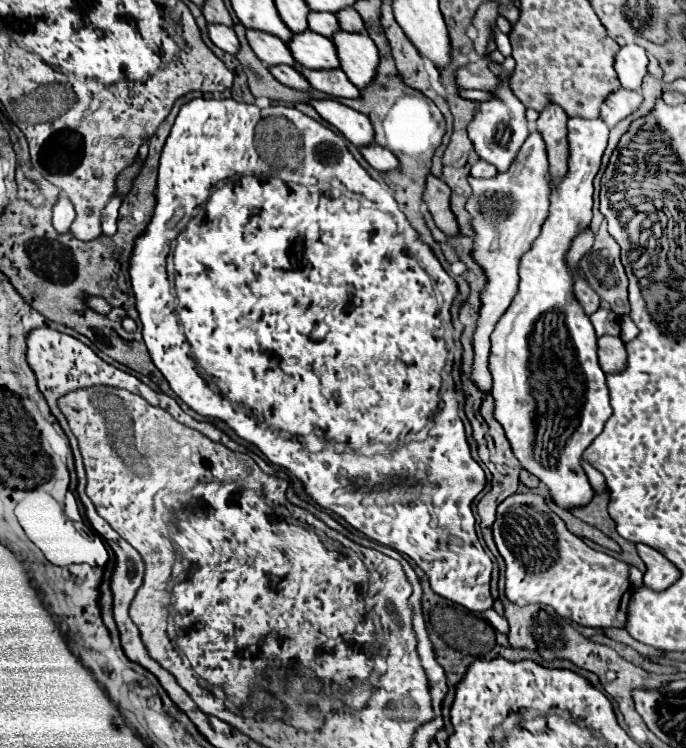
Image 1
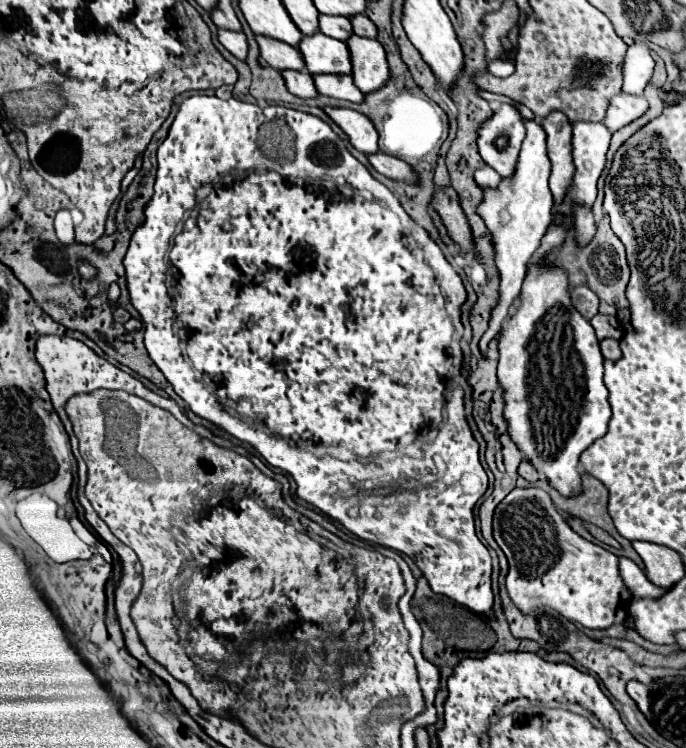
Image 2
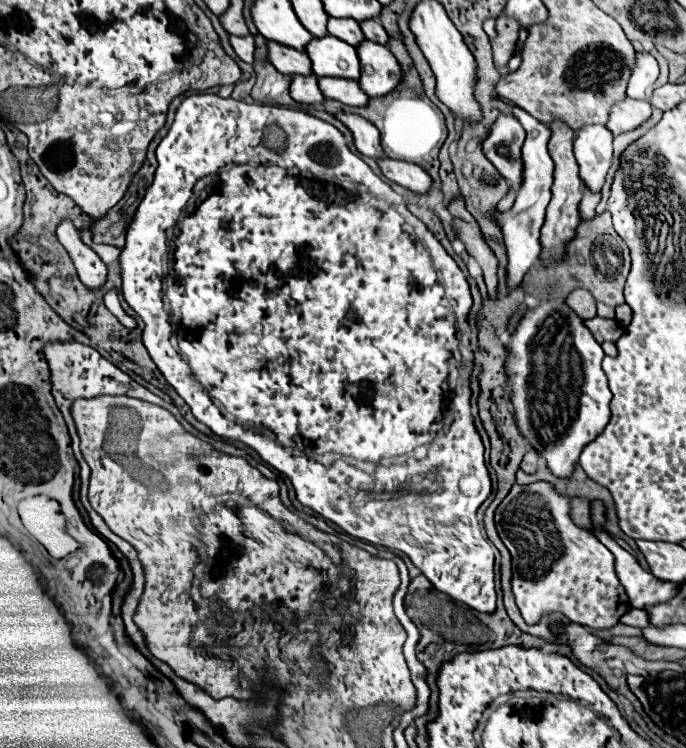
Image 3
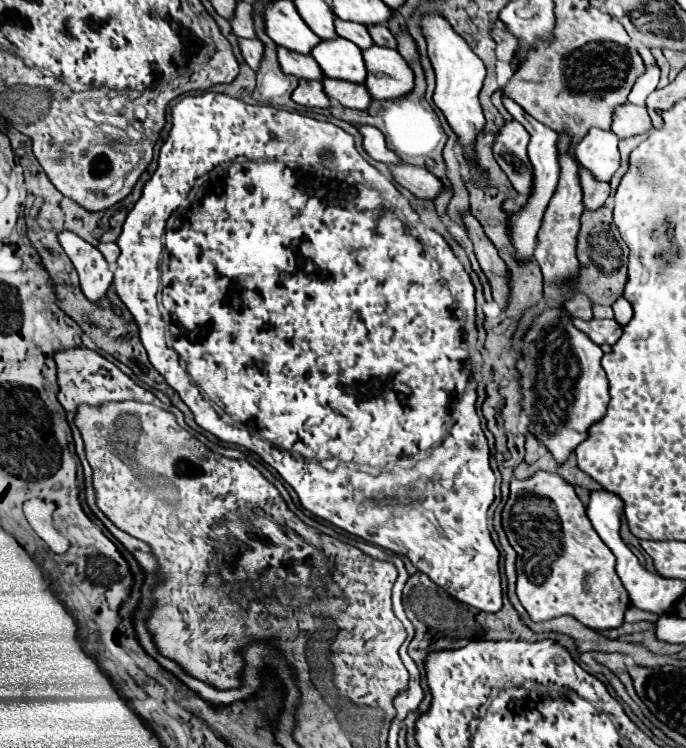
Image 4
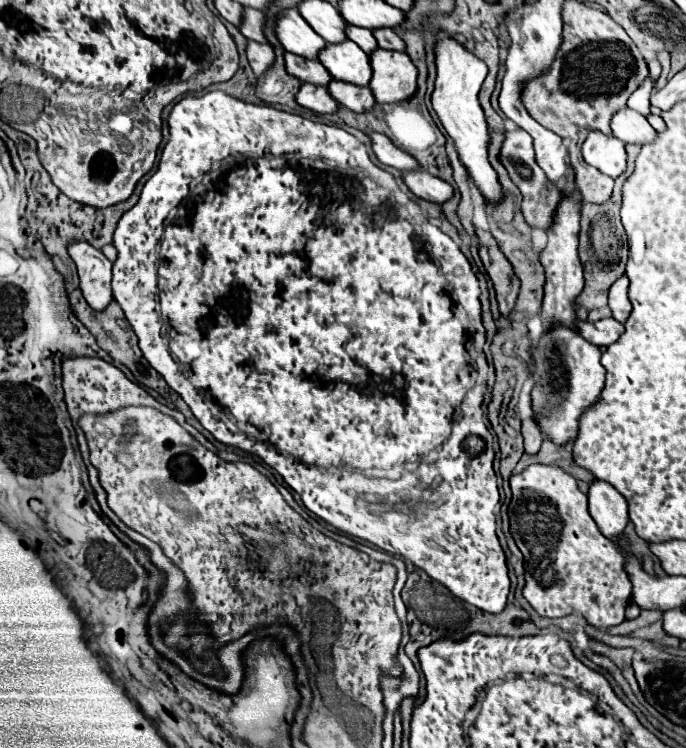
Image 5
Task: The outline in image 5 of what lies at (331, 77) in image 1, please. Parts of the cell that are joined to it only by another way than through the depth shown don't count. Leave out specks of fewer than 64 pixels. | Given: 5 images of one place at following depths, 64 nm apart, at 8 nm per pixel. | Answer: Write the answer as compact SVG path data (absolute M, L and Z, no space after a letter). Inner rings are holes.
M330 80L328 92L340 106L350 108L352 112L366 112L368 108L374 106L374 96L370 88L362 88L340 80Z

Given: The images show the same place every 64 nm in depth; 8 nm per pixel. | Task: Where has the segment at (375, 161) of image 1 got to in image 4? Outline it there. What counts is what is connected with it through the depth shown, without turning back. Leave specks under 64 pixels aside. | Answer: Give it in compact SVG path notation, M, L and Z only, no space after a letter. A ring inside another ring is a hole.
M392 164L390 174L394 182L410 190L416 198L432 200L442 188L440 180L434 174L430 174L426 168L418 168L412 164Z

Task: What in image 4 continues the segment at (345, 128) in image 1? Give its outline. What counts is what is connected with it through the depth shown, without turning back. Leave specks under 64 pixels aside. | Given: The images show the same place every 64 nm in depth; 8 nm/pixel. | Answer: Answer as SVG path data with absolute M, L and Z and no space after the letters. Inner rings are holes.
M354 124L358 128L358 132L362 134L362 148L366 150L366 154L374 160L380 160L384 164L400 164L402 160L392 152L388 150L386 146L386 140L382 136L382 132L374 126L362 126L362 124Z

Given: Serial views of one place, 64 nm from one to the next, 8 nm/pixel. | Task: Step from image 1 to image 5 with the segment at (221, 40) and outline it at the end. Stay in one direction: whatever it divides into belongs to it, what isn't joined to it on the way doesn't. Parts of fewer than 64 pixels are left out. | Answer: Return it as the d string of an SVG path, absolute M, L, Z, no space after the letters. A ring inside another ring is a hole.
M248 40L246 56L248 56L250 68L254 70L256 76L264 74L272 66L272 62L274 62L272 48L268 44L260 44L260 42L254 42L254 40Z

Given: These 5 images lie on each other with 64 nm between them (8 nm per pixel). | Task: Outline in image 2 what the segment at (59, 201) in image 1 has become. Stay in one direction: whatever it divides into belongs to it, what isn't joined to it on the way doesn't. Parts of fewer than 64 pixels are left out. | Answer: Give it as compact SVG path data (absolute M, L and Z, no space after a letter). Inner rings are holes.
M70 208L58 210L58 214L54 218L54 230L56 230L56 236L60 242L74 244L74 224L72 224L72 216L70 216Z

